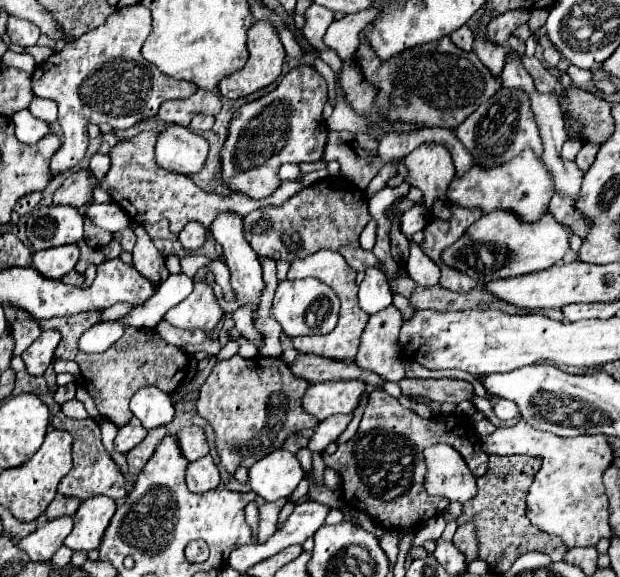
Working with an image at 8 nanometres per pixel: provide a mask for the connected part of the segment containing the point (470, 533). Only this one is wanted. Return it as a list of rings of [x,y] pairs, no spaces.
[[[464,525],[456,531],[454,535],[454,545],[466,555],[466,561],[472,561],[478,553],[476,553],[476,535],[474,535],[474,527],[472,525]]]

